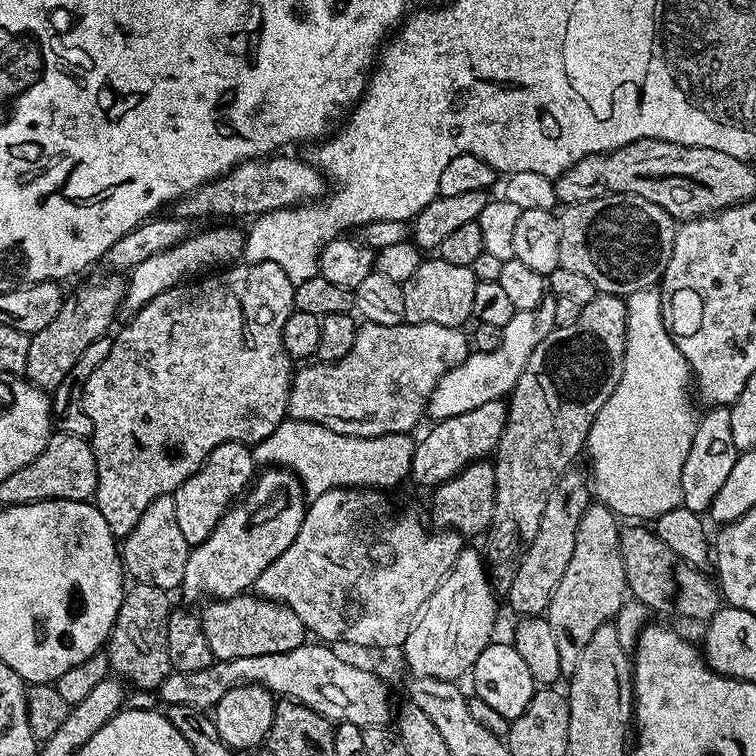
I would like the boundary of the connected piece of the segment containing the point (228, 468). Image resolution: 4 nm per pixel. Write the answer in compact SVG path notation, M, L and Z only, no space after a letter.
M222 442L222 446L214 446L214 450L210 450L204 465L190 474L186 482L182 482L182 486L174 493L174 510L178 513L178 527L182 529L182 538L186 538L190 546L203 542L214 530L214 526L218 526L228 509L248 491L257 468L249 445L242 442Z

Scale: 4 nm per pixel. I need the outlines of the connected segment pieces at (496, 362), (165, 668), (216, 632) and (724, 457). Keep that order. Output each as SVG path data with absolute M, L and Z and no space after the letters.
M545 298L534 310L516 311L514 318L502 330L502 342L498 350L489 352L473 351L462 363L454 366L442 378L428 395L427 415L433 421L454 418L458 414L466 414L466 410L474 410L486 402L504 400L518 382L526 362L530 362L530 354L534 354L534 346L546 338L556 327L554 322L555 299Z
M133 583L125 591L112 633L106 641L108 667L125 685L156 690L173 671L170 646L166 646L166 622L174 611L174 604L168 601L168 596L165 589L149 584Z
M256 594L231 596L228 600L212 600L205 612L199 613L206 642L217 660L254 658L254 654L282 654L305 643L304 623L284 604L265 600Z
M712 406L707 411L705 416L703 413L696 421L694 442L690 442L690 454L686 454L686 462L682 466L682 505L701 514L711 509L714 498L718 498L718 490L726 486L726 478L730 478L730 470L734 470L734 462L738 455L730 431L730 407Z

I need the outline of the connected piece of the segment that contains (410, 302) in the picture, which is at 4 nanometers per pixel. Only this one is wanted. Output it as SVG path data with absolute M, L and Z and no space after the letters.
M439 258L421 259L418 270L414 270L414 274L410 274L410 278L402 286L405 321L410 324L437 324L451 328L464 326L464 323L472 320L474 290L477 283L476 275L472 273L471 268L454 266Z

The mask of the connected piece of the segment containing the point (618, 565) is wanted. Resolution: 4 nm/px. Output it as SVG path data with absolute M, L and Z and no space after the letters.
M599 502L589 503L578 522L574 554L566 565L566 574L562 574L562 582L558 582L558 590L554 590L554 598L550 598L546 613L550 630L554 630L561 673L570 674L574 666L578 666L578 658L594 630L615 618L626 603L628 583L622 570L621 527L616 513Z

